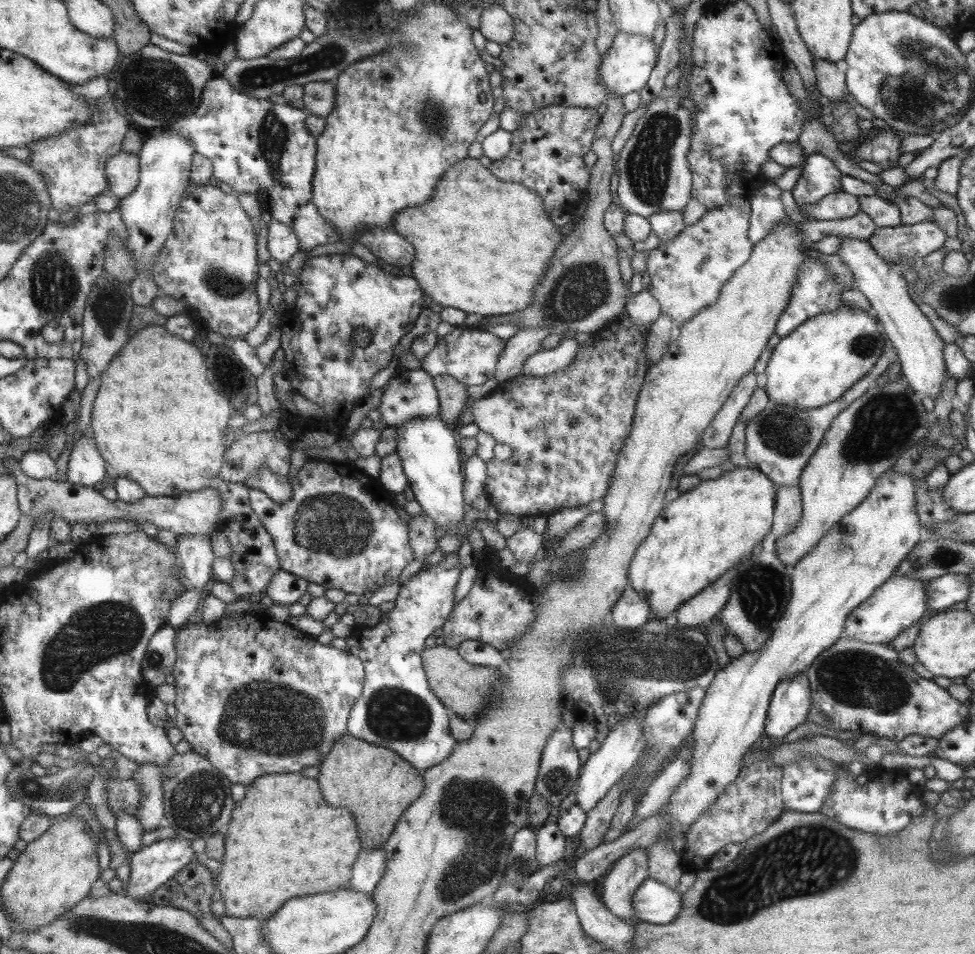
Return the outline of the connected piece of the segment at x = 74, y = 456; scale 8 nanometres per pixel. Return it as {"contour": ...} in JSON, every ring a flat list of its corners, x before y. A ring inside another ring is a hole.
{"contour":[[83,435,70,452,67,480,94,487,107,476,107,465,96,439]]}

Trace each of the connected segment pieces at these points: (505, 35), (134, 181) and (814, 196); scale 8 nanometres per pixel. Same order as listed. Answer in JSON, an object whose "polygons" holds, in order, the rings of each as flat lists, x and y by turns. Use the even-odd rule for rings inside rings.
{"polygons":[[[500,4,491,5,480,14,478,30,483,39,501,46,513,38,513,21]],[[121,149,107,163,108,193,117,199,136,191,140,183,140,155]],[[810,154,803,164,801,176,791,190,797,206,814,203,823,195,840,190,841,174,829,158,822,154]]]}

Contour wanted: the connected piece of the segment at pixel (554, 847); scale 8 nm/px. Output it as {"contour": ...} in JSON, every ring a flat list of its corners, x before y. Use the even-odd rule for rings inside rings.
{"contour":[[547,820,536,832,536,861,538,868,549,866,561,859,563,855,564,834,557,828,554,820]]}

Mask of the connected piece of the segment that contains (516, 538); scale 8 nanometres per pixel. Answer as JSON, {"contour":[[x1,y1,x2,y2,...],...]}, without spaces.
{"contour":[[522,527,505,540,505,548,513,554,517,563,531,564,541,556,544,545,542,534,537,534,531,527]]}

